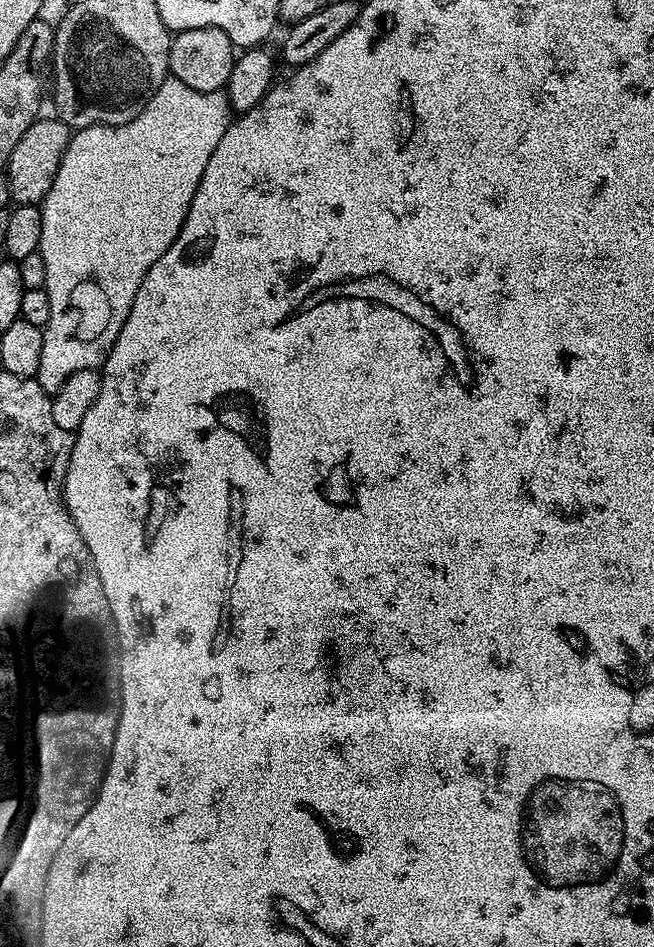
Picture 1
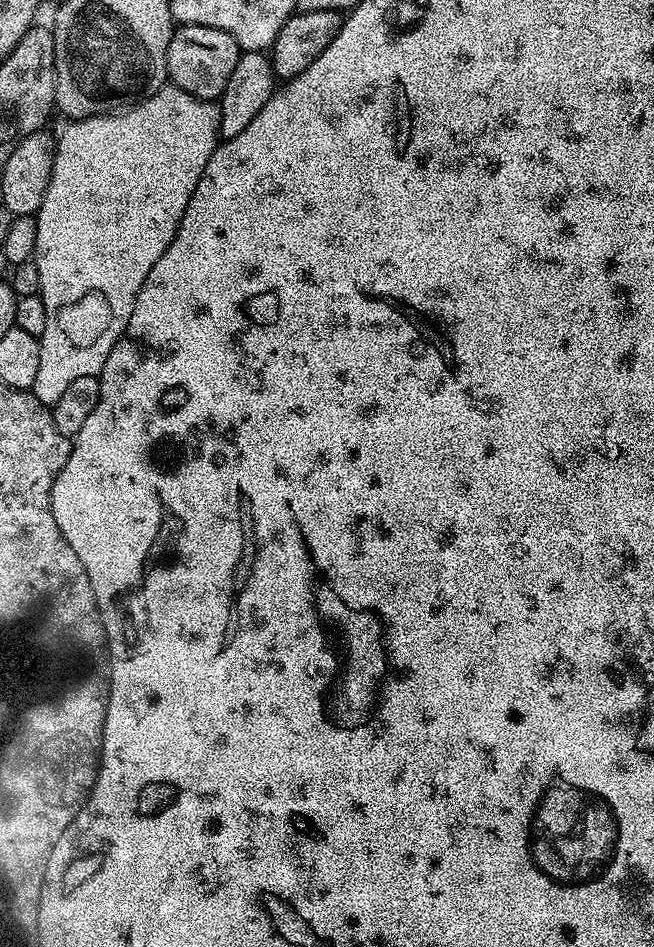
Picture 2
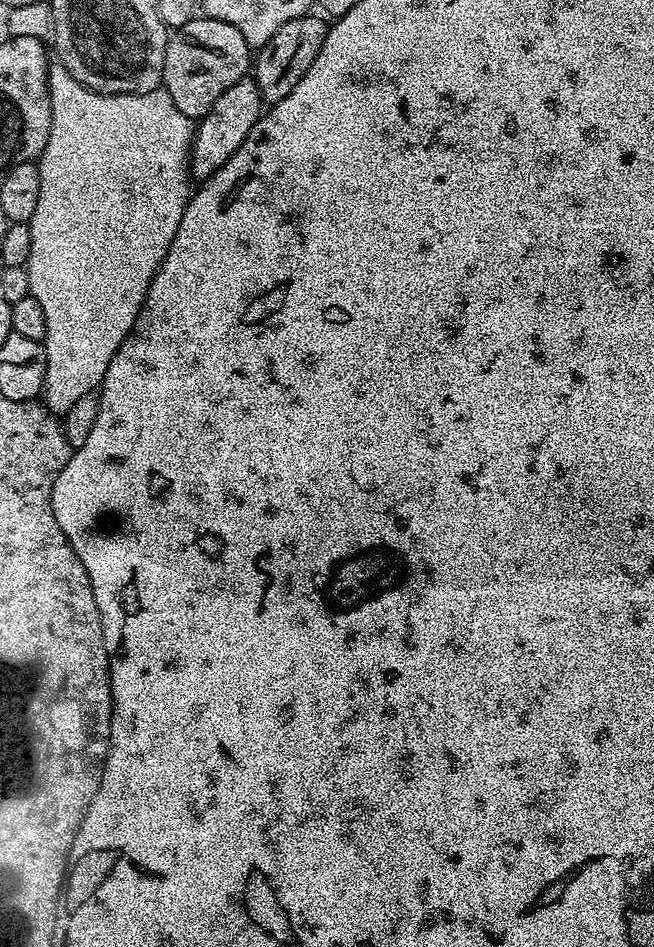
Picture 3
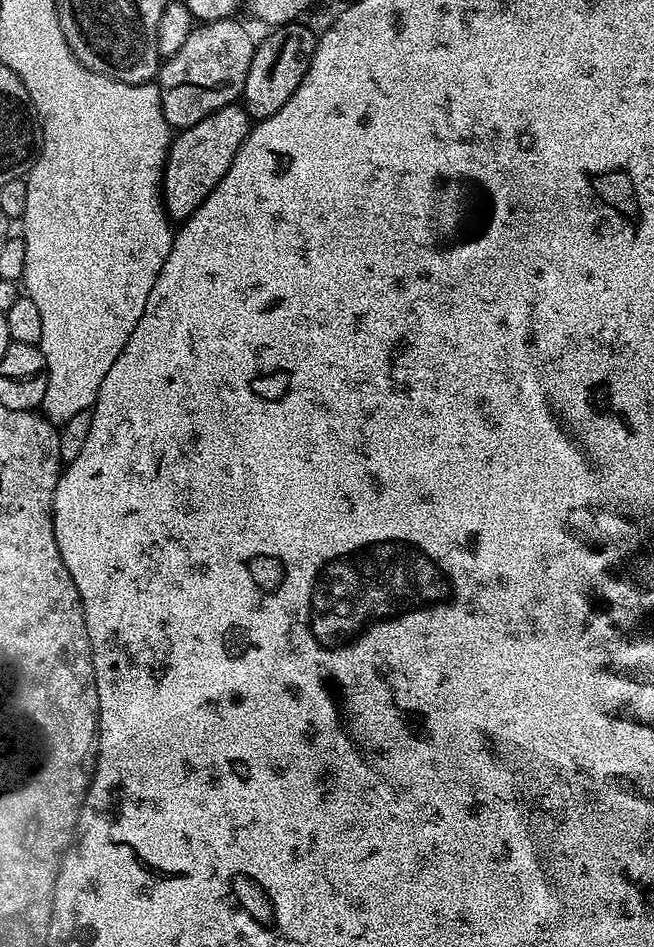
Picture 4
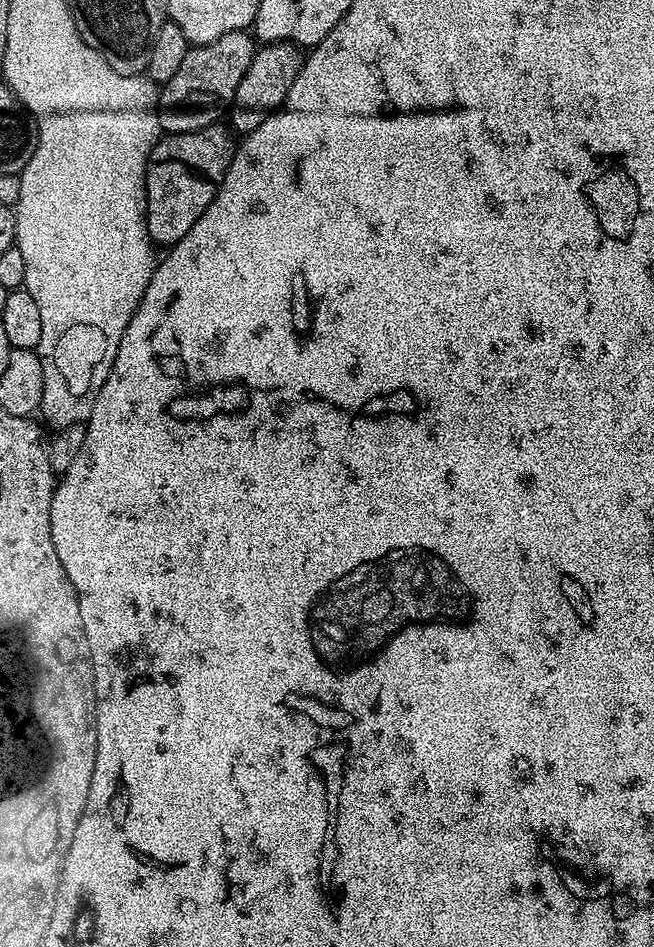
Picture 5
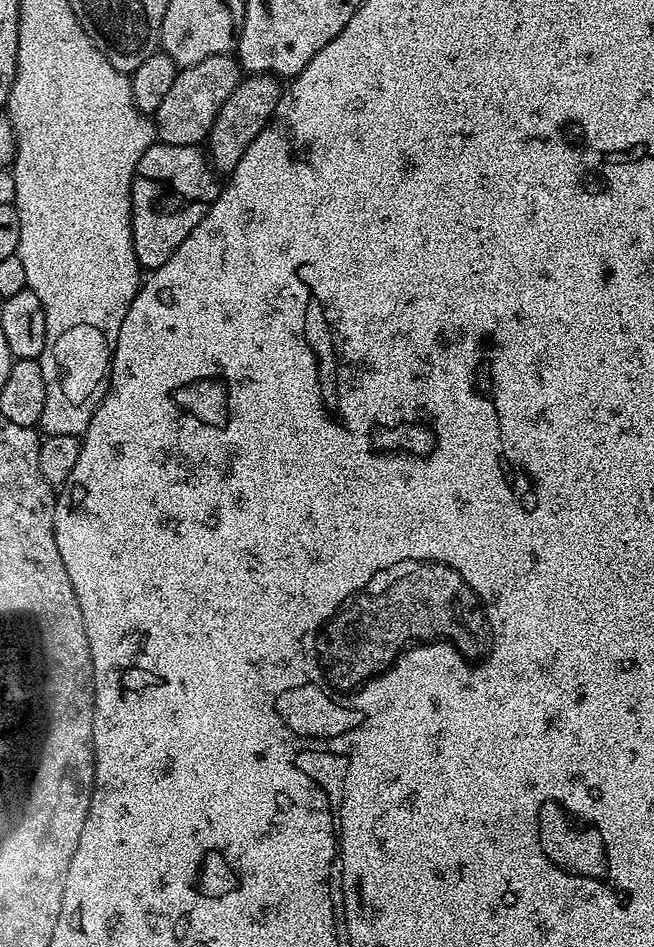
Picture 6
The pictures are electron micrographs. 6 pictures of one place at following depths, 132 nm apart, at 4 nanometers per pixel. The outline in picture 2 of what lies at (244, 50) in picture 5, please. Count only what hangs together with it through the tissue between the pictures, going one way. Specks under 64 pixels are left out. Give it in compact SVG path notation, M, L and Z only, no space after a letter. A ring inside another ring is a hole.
M197 24L177 27L168 47L168 80L199 100L215 101L226 90L226 82L230 82L230 74L234 74L234 66L238 66L241 51L229 32Z

